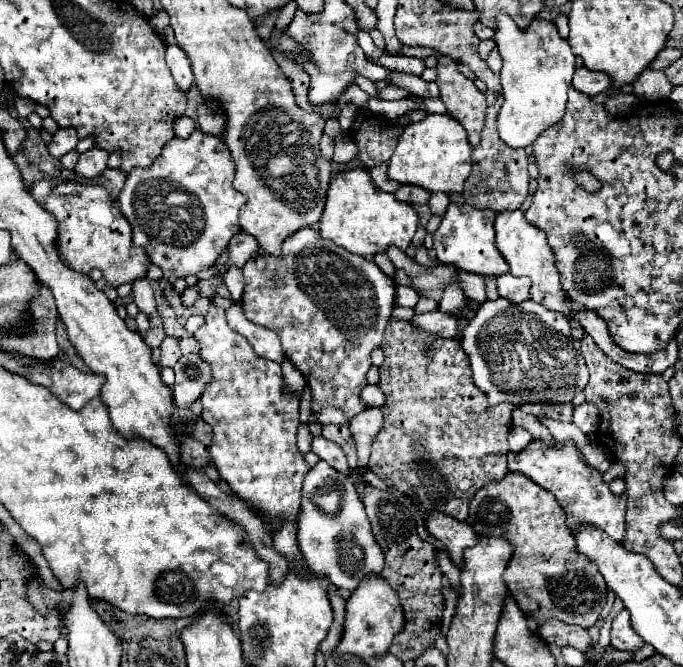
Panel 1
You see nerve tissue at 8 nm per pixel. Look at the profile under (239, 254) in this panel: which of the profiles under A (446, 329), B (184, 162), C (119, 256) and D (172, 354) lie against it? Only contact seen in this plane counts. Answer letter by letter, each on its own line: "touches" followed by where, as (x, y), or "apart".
A: apart
B: touches (231, 237)
C: apart
D: apart

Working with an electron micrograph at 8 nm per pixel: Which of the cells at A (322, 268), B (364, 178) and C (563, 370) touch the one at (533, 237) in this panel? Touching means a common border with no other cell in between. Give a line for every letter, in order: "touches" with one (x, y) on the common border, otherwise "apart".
A: apart
B: apart
C: touches (547, 307)

